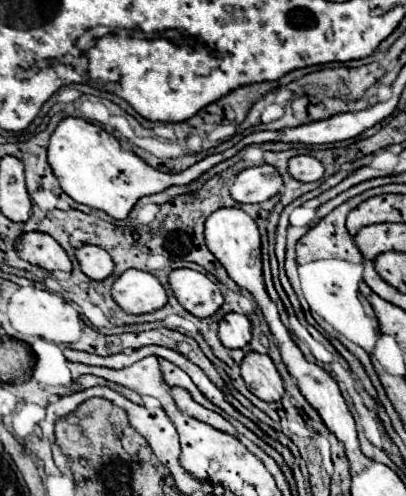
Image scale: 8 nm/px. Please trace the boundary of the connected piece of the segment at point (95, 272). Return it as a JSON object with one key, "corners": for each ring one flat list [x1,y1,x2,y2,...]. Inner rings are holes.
{"corners":[[80,245,76,249,76,259,82,267,82,273,86,273,90,279,96,281,106,279,114,269,112,257,102,247,96,245]]}

